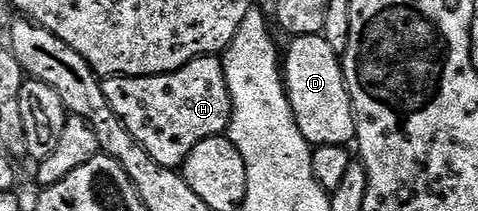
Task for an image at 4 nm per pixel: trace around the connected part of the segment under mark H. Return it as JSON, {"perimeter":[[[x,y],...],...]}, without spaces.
{"perimeter":[[[219,55],[200,56],[182,66],[176,72],[167,72],[161,76],[109,76],[103,81],[106,102],[122,118],[126,130],[134,134],[134,142],[158,162],[163,168],[183,169],[186,158],[198,142],[227,133],[228,123],[232,121],[232,99],[226,86],[224,62]]]}

